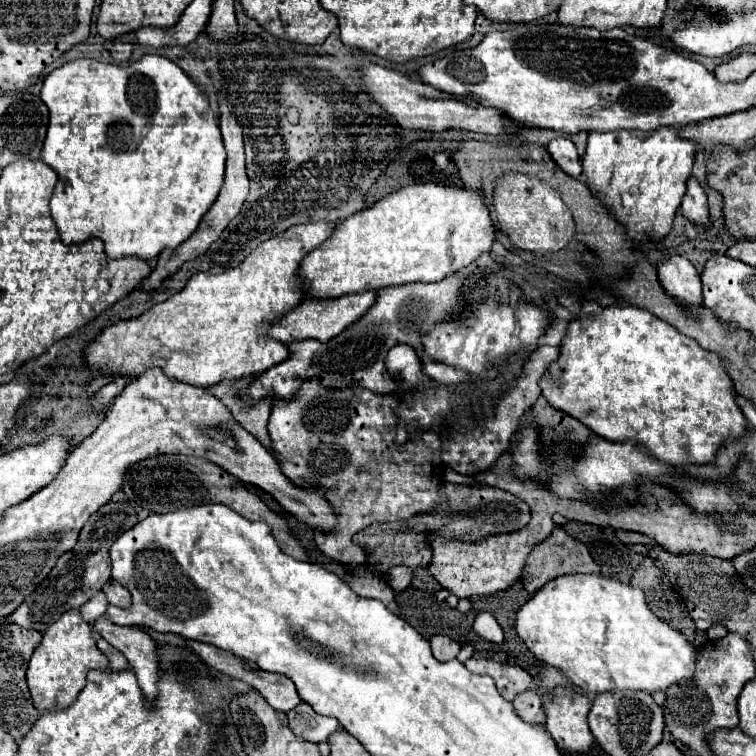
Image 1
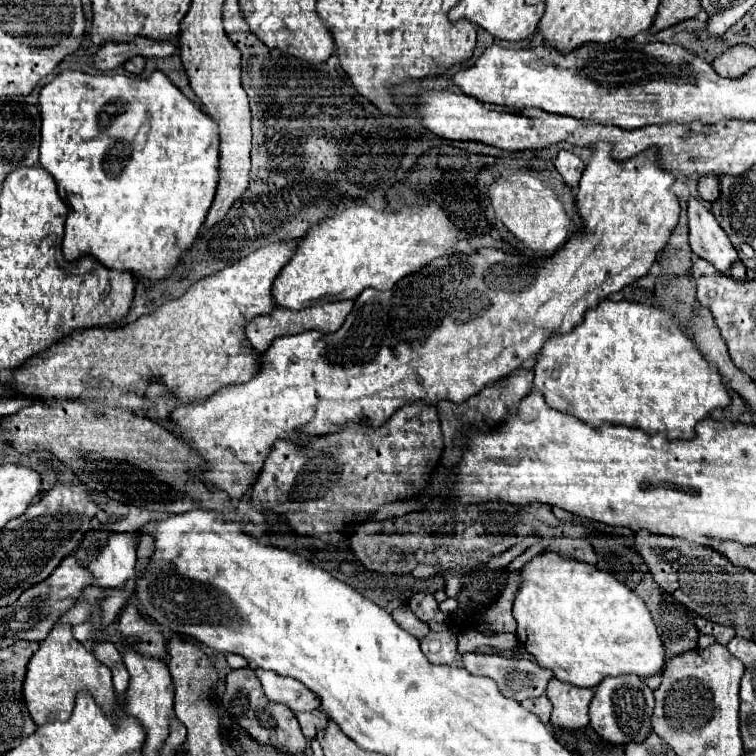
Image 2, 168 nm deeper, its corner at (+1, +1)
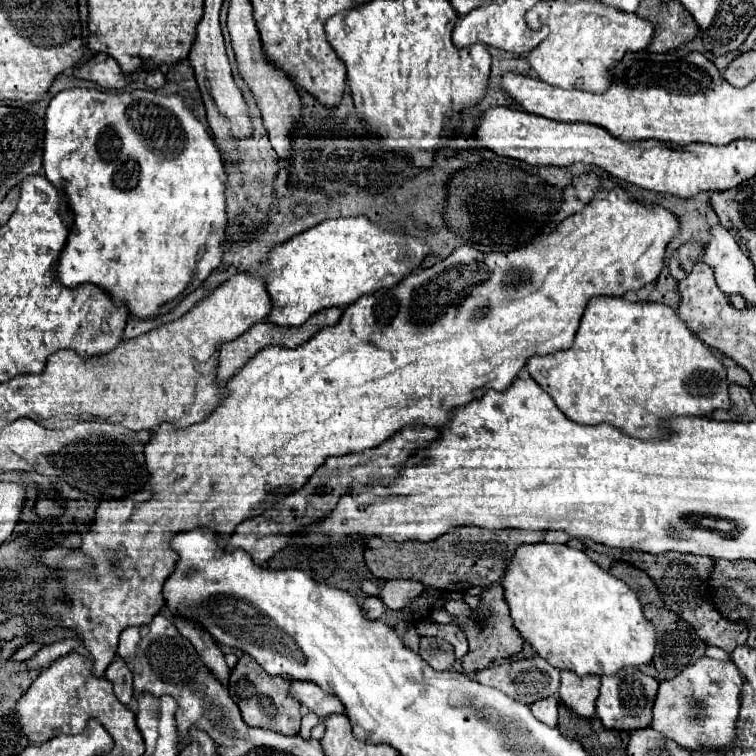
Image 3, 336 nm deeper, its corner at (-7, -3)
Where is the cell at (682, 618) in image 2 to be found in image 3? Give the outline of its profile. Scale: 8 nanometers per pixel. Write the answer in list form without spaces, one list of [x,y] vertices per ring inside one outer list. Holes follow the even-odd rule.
[[[645,605],[645,615],[657,627],[657,651],[653,667],[659,671],[659,681],[673,679],[683,667],[705,655],[707,645],[695,635],[693,627],[667,607]]]

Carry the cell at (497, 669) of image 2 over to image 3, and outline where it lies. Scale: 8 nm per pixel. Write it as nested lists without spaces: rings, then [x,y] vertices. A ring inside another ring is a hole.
[[[531,657],[531,659],[521,659],[521,661],[511,661],[511,663],[503,663],[503,665],[489,665],[485,669],[479,669],[475,673],[475,679],[483,685],[491,685],[497,687],[501,691],[505,691],[505,695],[509,695],[511,699],[531,705],[543,697],[551,697],[557,695],[559,689],[559,669],[551,667],[545,659],[541,657]]]

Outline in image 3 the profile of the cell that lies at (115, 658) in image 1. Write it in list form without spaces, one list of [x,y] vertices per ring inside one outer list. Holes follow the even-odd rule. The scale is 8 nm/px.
[[[117,655],[115,661],[107,667],[107,673],[105,677],[113,683],[113,689],[115,689],[115,695],[121,703],[129,705],[131,699],[133,699],[133,675],[131,671],[127,669],[125,661]]]

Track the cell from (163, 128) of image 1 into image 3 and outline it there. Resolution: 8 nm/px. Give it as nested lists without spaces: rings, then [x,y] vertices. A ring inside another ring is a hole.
[[[73,87],[57,93],[45,115],[45,147],[43,147],[43,173],[47,179],[65,195],[69,209],[73,211],[73,225],[67,245],[59,257],[57,275],[59,281],[67,287],[77,287],[81,283],[95,283],[97,287],[111,293],[113,301],[117,305],[127,305],[129,313],[137,319],[149,319],[159,315],[159,307],[171,299],[175,299],[181,291],[187,289],[191,283],[193,273],[199,269],[197,261],[201,263],[201,269],[205,273],[213,271],[221,263],[221,241],[225,239],[225,167],[223,159],[219,155],[219,149],[215,147],[213,137],[205,129],[205,125],[189,111],[185,105],[185,99],[177,93],[171,95],[157,95],[153,91],[99,91],[99,89],[85,89],[85,87]]]

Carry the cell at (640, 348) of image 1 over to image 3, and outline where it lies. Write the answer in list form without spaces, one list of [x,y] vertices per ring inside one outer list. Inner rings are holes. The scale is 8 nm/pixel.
[[[595,297],[583,317],[581,317],[581,327],[575,335],[575,343],[571,349],[565,349],[565,351],[555,351],[555,353],[549,353],[549,355],[537,355],[537,357],[531,357],[529,363],[527,363],[527,369],[531,373],[531,377],[539,383],[539,387],[543,391],[547,391],[555,405],[575,423],[581,423],[581,425],[599,425],[599,423],[611,423],[615,427],[619,427],[621,431],[627,431],[629,435],[635,435],[639,439],[661,439],[669,433],[669,429],[665,427],[667,419],[671,417],[681,417],[681,415],[693,415],[693,417],[707,417],[711,415],[715,409],[727,409],[731,407],[731,401],[729,401],[729,395],[727,395],[727,387],[729,387],[729,379],[727,379],[727,371],[725,367],[717,361],[717,357],[713,355],[713,351],[679,319],[677,311],[671,309],[669,305],[663,305],[663,303],[653,303],[653,301],[627,301],[623,297]]]

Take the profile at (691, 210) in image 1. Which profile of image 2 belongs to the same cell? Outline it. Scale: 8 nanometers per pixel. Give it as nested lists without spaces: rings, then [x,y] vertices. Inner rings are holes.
[[[689,199],[689,243],[697,257],[713,263],[723,275],[729,275],[733,263],[739,261],[733,243],[721,229],[711,211],[701,201]]]

